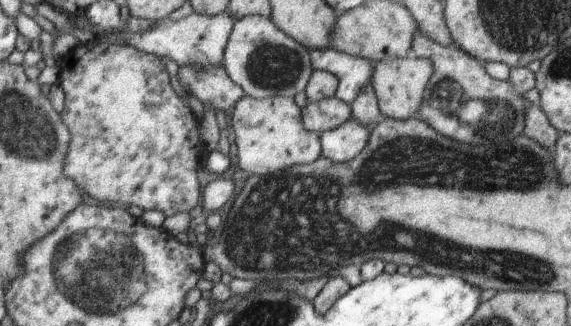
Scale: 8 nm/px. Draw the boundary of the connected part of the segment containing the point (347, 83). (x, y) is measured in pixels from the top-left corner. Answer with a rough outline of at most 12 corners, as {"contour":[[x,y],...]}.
{"contour":[[329,47],[310,48],[313,69],[338,78],[348,105],[370,82],[373,62]]}

